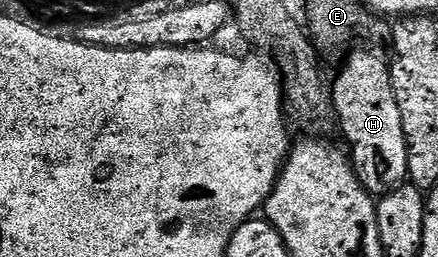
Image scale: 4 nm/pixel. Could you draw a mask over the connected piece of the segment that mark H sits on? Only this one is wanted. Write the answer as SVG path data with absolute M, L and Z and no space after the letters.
M355 49L341 65L337 80L333 81L334 107L337 108L339 129L343 133L350 151L350 159L357 172L357 178L362 187L372 196L381 196L401 185L408 177L407 172L407 138L404 136L404 126L396 103L395 92L392 91L391 70L389 61L372 50Z

